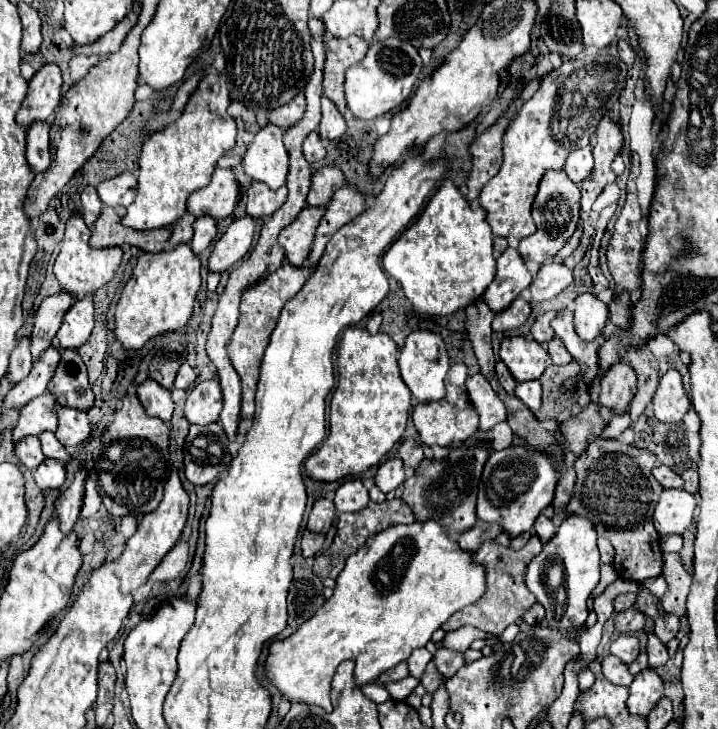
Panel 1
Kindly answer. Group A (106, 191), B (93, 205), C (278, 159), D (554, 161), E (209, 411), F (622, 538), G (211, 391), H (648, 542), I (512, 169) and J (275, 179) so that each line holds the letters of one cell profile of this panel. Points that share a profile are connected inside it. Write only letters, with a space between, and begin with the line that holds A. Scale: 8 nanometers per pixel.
A
B
C J
D I
E G
F H

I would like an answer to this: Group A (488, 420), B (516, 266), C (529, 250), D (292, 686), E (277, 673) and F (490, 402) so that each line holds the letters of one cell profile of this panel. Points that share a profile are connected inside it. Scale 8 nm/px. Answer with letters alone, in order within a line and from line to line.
A F
B
C
D E

